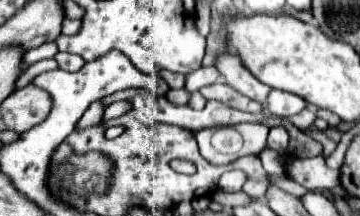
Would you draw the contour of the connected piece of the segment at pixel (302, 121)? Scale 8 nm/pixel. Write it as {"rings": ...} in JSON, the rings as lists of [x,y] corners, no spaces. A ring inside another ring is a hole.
{"rings":[[[306,108],[306,110],[302,110],[300,114],[296,114],[296,116],[290,116],[290,118],[284,118],[284,120],[288,120],[290,124],[294,124],[298,130],[306,132],[306,130],[313,125],[314,118],[316,118],[316,114],[314,114],[314,112],[310,112],[310,110]]]}

